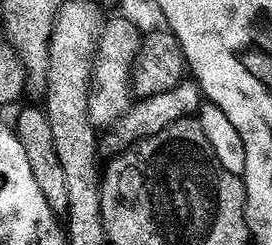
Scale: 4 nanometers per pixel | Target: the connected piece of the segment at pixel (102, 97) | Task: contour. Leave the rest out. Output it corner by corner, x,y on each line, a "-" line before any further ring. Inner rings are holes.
115,16
106,21
99,31
99,44
95,47
95,63
91,65
91,87
87,89
87,117
96,129
103,130
114,125
133,103
132,68
139,52
141,31
127,16

